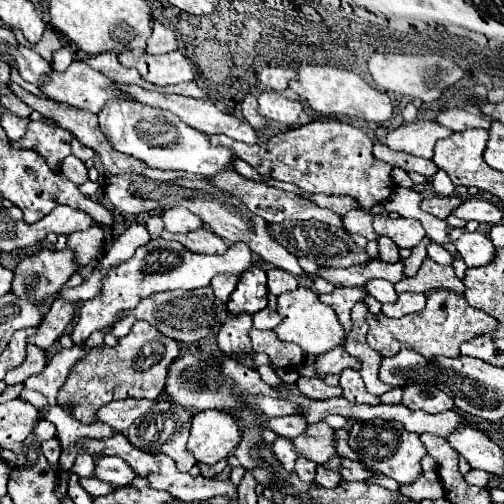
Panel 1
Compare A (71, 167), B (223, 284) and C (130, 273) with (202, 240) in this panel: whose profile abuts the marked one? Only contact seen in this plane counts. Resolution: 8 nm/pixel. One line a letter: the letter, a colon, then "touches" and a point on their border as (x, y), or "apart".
A: apart
B: apart
C: touches (197, 251)

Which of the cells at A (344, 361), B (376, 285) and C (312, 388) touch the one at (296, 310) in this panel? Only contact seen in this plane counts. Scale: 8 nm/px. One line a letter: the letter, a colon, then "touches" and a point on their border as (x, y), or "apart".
A: touches (330, 349)
B: apart
C: apart

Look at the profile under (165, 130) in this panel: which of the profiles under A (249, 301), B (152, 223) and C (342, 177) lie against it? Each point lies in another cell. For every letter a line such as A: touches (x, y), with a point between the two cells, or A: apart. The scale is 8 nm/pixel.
A: apart
B: apart
C: touches (222, 146)

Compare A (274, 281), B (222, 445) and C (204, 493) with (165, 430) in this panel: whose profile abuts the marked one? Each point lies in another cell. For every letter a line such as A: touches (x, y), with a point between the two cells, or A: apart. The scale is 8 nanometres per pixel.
A: apart
B: touches (187, 440)
C: touches (156, 452)

